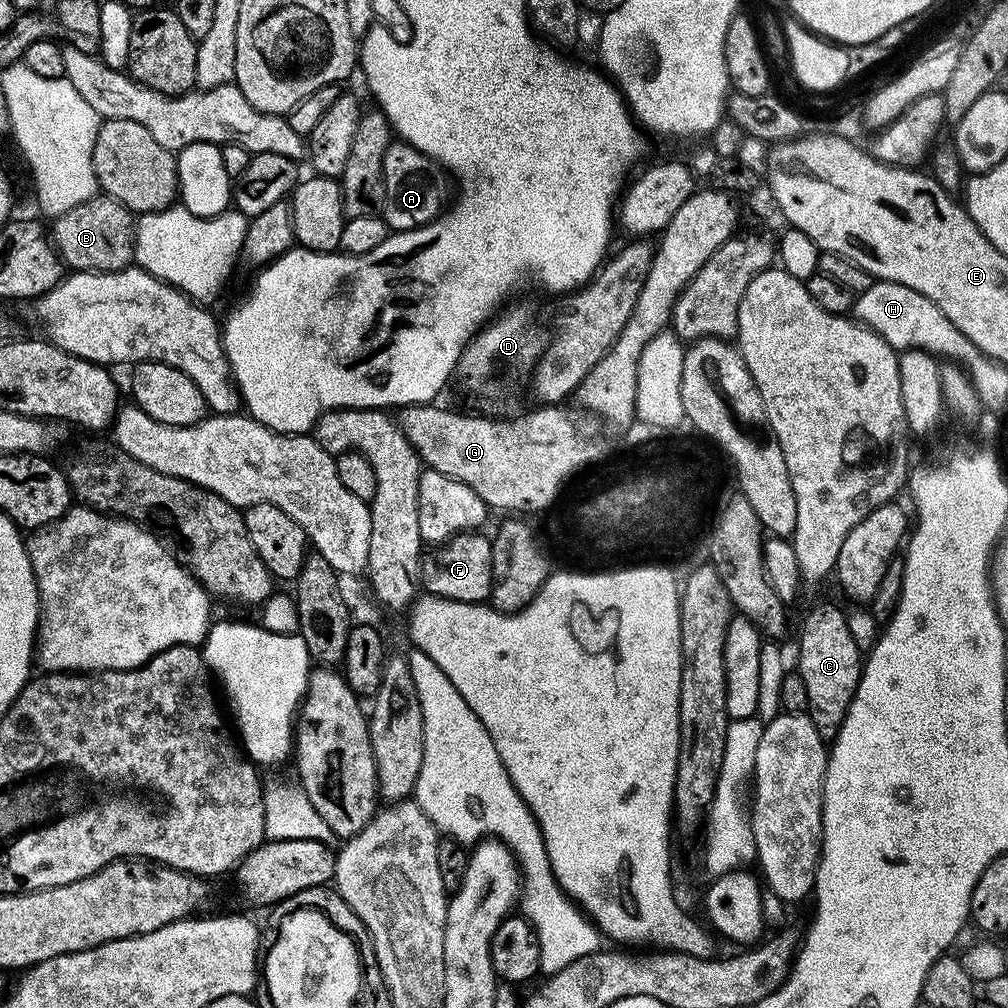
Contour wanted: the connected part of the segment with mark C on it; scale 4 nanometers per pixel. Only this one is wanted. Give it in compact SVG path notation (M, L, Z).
M816 604L812 613L804 620L804 629L800 632L800 665L798 671L802 682L806 682L806 698L808 699L807 715L814 722L818 734L826 742L835 740L840 733L842 722L850 710L850 702L858 690L858 682L862 671L862 655L850 634L849 617L845 609L836 604Z

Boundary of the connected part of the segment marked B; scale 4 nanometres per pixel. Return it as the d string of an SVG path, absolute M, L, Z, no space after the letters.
M98 194L82 206L55 217L50 235L61 261L69 269L82 272L117 272L133 263L136 223L134 213L113 196Z

